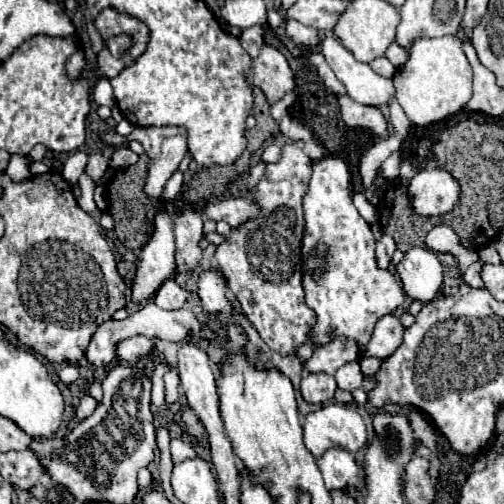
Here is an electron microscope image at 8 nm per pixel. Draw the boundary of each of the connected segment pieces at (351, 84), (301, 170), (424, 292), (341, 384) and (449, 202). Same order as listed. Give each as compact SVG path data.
M324 34L320 52L336 72L336 78L346 86L346 92L354 102L380 108L394 98L396 92L392 80L376 74L368 64L358 62L350 50L338 42L338 38Z
M296 143L282 146L278 164L266 164L264 176L256 186L254 200L262 214L232 230L216 248L218 266L226 274L228 288L244 316L254 324L262 340L282 356L296 356L300 344L314 346L310 330L316 324L316 314L304 302L300 254L304 236L302 198L308 192L310 174L312 160Z
M412 248L396 264L396 274L404 292L412 300L430 302L438 296L442 286L442 264L432 250Z
M350 362L350 364L342 366L342 368L338 368L336 374L334 374L334 378L336 378L336 382L338 382L338 388L348 390L348 392L360 388L360 386L362 386L362 380L364 380L358 362Z
M426 168L410 180L408 198L418 214L440 216L458 204L460 184L450 172L442 168Z

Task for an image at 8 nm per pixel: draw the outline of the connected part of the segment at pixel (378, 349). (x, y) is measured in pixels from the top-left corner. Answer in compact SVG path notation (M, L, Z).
M386 314L376 322L374 334L370 338L370 342L366 344L362 356L374 356L374 358L386 358L390 356L402 342L402 334L404 334L404 326L400 324L400 320L394 314Z

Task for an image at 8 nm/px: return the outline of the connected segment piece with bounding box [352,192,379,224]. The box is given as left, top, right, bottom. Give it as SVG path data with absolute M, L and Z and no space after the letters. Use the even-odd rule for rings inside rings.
M354 193L352 199L358 212L368 223L372 224L378 221L379 215L376 214L378 213L376 207L368 202L363 193Z

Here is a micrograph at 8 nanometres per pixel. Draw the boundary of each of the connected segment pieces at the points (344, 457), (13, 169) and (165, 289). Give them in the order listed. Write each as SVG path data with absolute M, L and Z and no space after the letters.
M342 448L326 450L316 462L328 490L344 490L348 486L358 486L362 480L362 468L356 464L354 456Z
M14 154L10 158L10 164L8 164L6 174L10 176L12 182L24 182L24 180L28 180L32 176L30 170L28 170L28 166L26 166L26 158L20 156L20 154Z
M170 278L156 292L154 304L160 306L162 310L180 310L186 304L186 298L188 298L188 292L176 280Z

